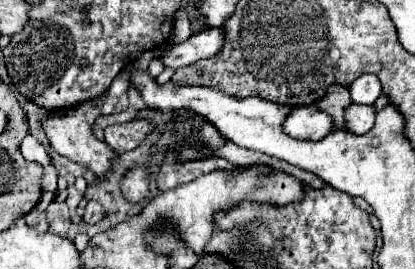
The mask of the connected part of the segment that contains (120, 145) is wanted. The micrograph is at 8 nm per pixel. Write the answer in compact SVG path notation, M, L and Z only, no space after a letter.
M145 118L125 122L125 124L115 124L105 128L105 142L119 154L133 150L141 144L141 140L151 132L151 122Z

